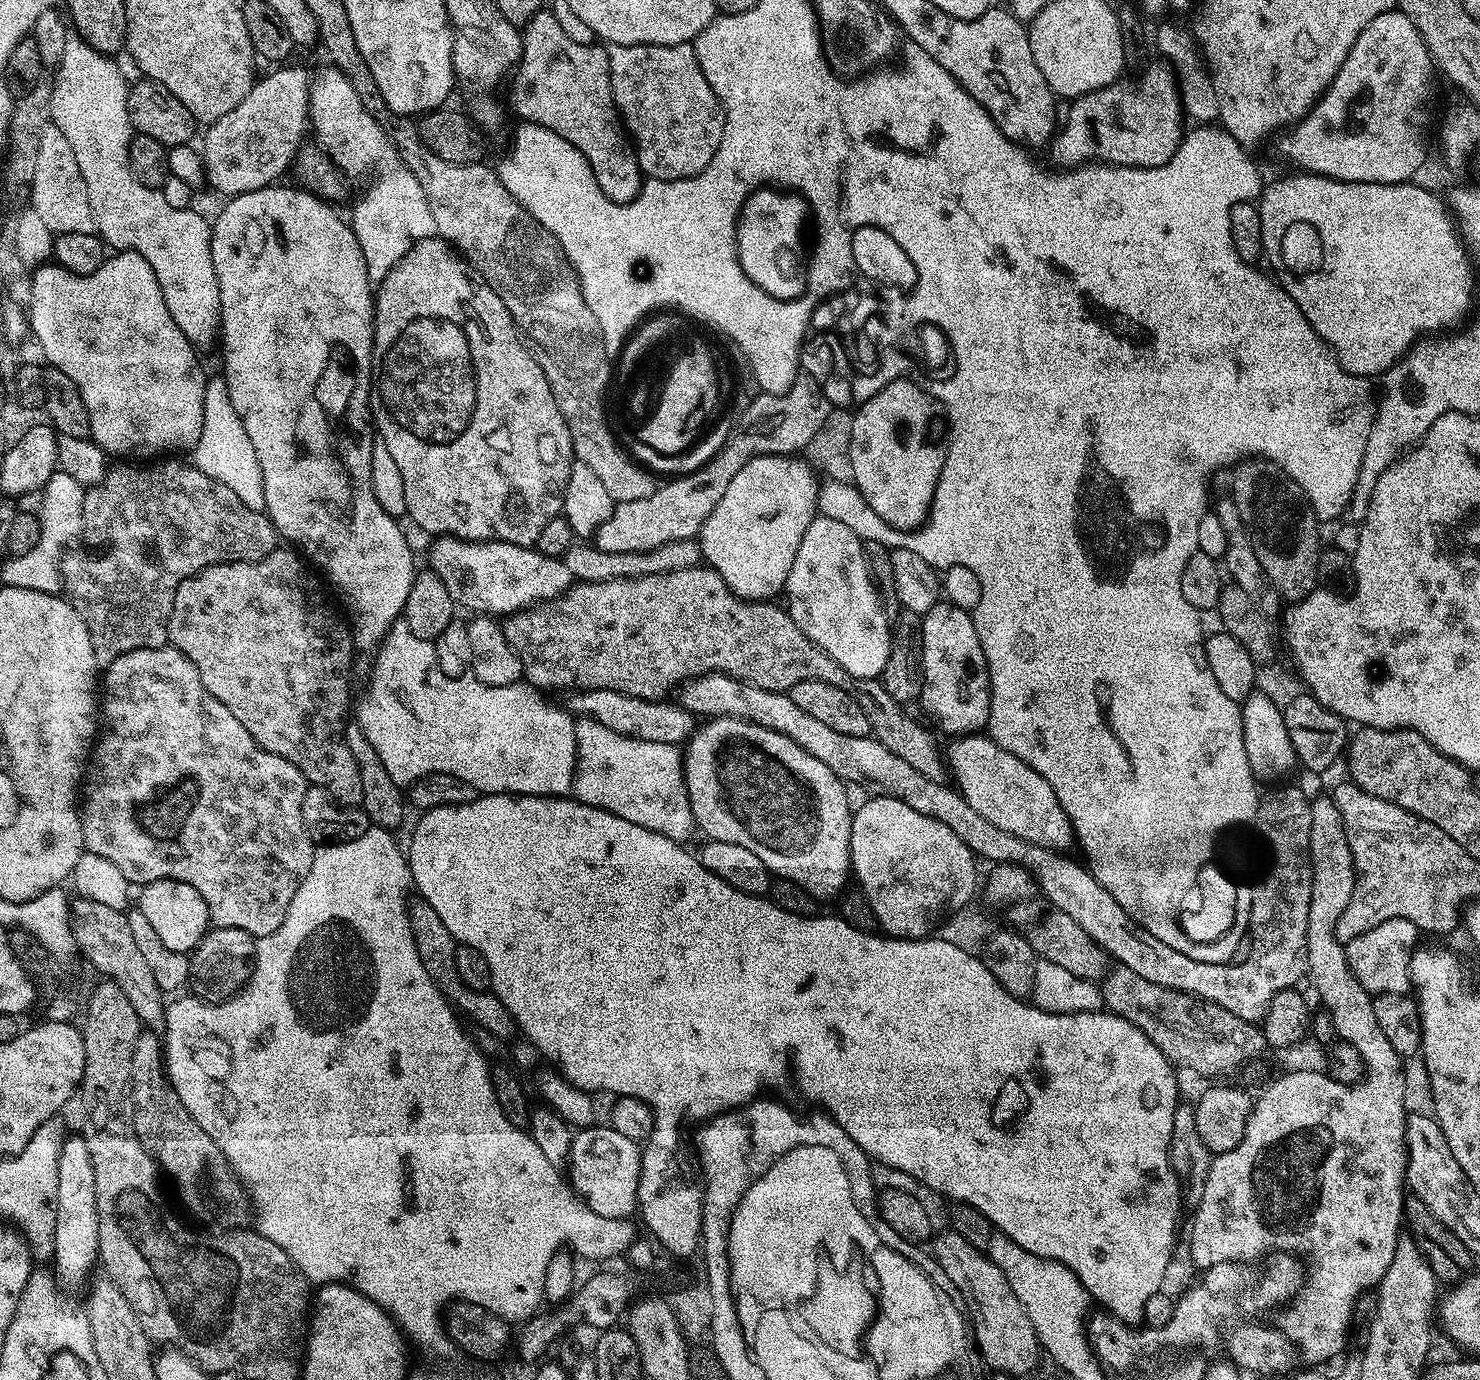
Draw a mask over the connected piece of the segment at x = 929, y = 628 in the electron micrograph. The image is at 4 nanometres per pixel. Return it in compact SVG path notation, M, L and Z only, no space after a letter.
M938 602L931 610L923 613L920 622L920 671L922 673L923 684L921 686L920 697L918 701L924 708L925 713L929 717L936 719L936 724L944 732L949 732L949 737L971 736L979 733L981 730L987 729L988 719L990 718L990 682L988 681L988 663L986 662L986 654L982 650L982 642L978 642L978 630L974 630L974 622L972 621L971 611L967 608L959 608L947 602Z

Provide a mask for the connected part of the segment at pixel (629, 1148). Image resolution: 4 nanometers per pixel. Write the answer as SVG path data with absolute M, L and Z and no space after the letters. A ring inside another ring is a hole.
M593 1126L581 1128L572 1138L572 1155L566 1169L567 1179L576 1190L577 1196L594 1210L594 1214L602 1214L602 1218L629 1219L638 1208L638 1182L640 1181L641 1145L628 1137L618 1134L611 1126Z

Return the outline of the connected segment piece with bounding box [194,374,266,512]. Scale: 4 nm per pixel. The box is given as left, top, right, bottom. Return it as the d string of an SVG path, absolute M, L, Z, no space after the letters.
M216 374L216 377L209 379L204 386L204 409L202 410L202 422L200 423L200 437L194 449L194 463L202 470L202 474L210 474L222 486L230 486L250 510L264 512L266 502L266 490L264 489L264 479L262 478L262 466L258 462L258 454L254 454L254 442L250 442L250 434L246 434L246 426L242 426L242 418L238 416L238 410L234 410L234 402L230 402L228 387L223 375Z

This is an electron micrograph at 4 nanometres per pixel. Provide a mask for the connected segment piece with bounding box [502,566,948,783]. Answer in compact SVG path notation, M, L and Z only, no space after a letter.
M697 566L657 576L576 582L552 600L512 613L503 621L502 627L506 642L510 642L522 662L523 679L537 690L568 688L589 692L609 688L643 700L660 700L667 697L664 695L672 687L675 689L693 676L705 676L707 672L725 672L762 690L775 692L787 692L798 686L798 682L807 680L830 682L830 686L845 690L863 706L873 737L888 750L905 759L926 778L943 783L947 777L943 753L941 749L939 752L933 736L921 721L906 716L903 703L894 700L879 679L862 679L850 674L802 634L794 618L790 618L787 607L780 605L779 608L776 602L767 600L740 599L713 568Z

